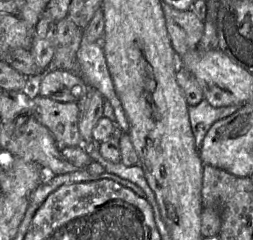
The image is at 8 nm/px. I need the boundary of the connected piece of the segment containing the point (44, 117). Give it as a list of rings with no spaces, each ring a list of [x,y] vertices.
[[[28,90],[31,97],[31,111],[38,121],[46,126],[51,132],[60,146],[77,146],[81,143],[81,135],[79,132],[79,116],[80,109],[77,102],[59,102],[40,94],[35,91]]]

